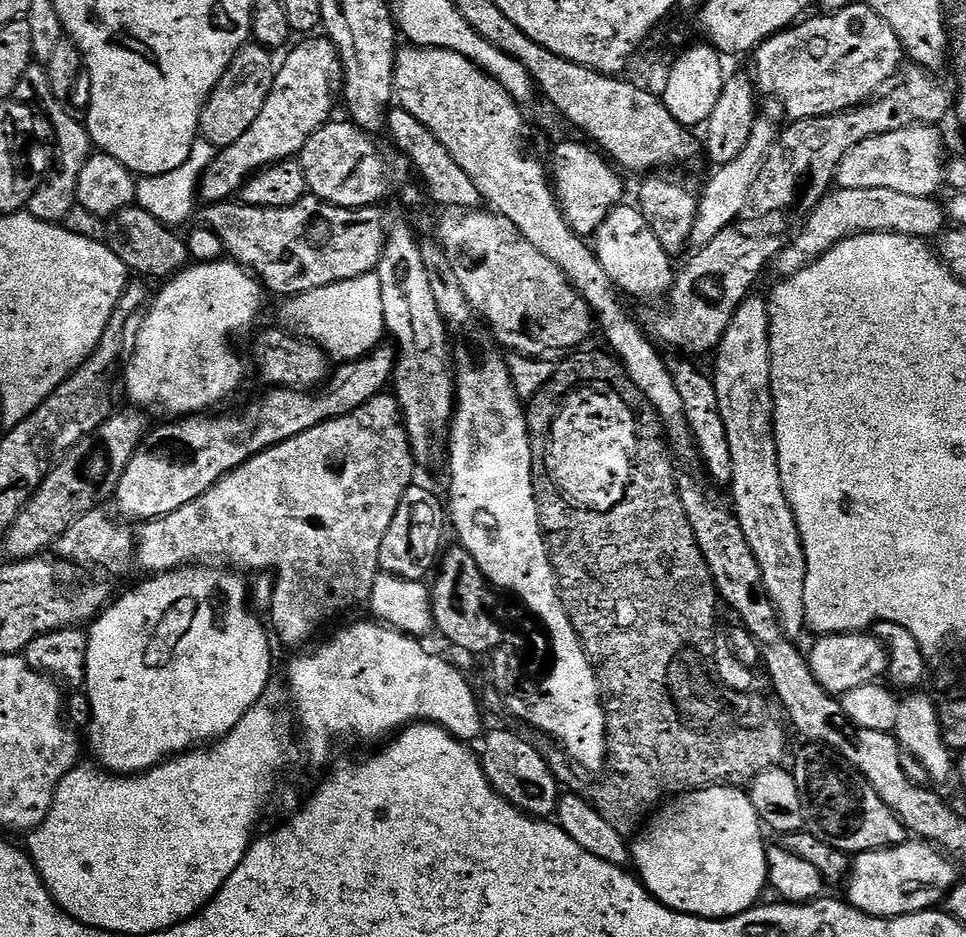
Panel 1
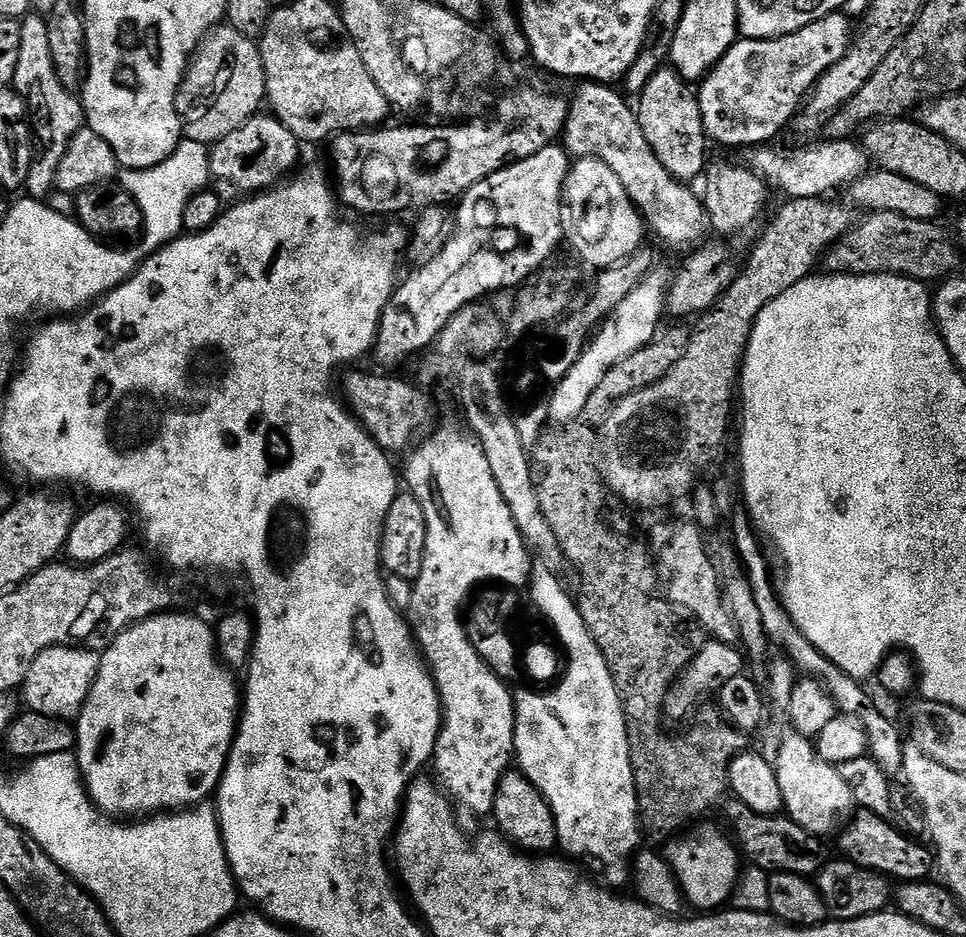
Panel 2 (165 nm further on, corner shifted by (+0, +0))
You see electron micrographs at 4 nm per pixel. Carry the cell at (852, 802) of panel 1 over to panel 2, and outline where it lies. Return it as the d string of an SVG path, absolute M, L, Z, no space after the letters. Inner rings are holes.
M863 810L857 811L847 827L839 833L840 848L844 851L841 853L859 868L869 868L871 872L878 872L896 882L927 881L931 877L928 875L934 872L933 853L929 849L927 852L926 849L919 848L915 844L917 841L905 835L895 823L888 823L892 822L883 816L875 816L872 812Z

